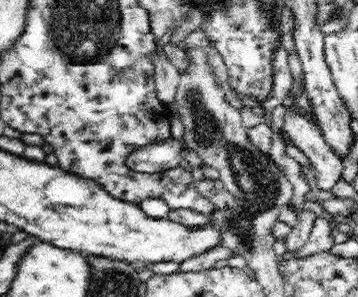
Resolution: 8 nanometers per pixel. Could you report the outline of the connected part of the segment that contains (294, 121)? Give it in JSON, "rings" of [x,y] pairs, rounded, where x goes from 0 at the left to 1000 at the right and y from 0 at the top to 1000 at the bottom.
{"rings":[[[838,313],[824,323],[818,357],[810,370],[793,374],[793,411],[788,441],[802,461],[802,475],[818,492],[838,502],[855,522],[855,532],[869,545],[880,572],[880,599],[888,613],[888,630],[899,640],[922,640],[933,633],[941,606],[955,593],[955,542],[953,532],[933,515],[908,471],[888,414],[877,414],[860,394],[860,370],[872,364],[863,330],[852,313]]]}

